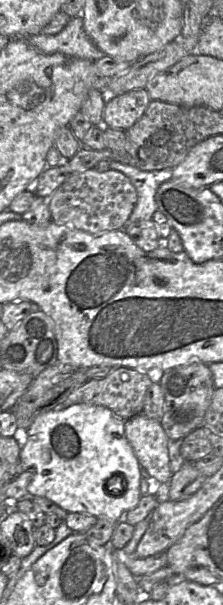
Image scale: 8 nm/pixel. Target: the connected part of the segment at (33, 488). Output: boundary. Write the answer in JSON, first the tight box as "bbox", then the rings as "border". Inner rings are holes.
{"bbox":[20,404,142,521],"border":[[[86,404],[50,411],[38,417],[27,430],[28,440],[20,450],[23,471],[34,474],[27,493],[31,496],[45,497],[67,513],[86,513],[97,519],[121,521],[128,511],[137,506],[142,497],[140,464],[126,438],[125,422],[105,407]],[[114,475],[123,476],[126,480],[126,490],[121,495],[111,495],[106,489],[109,479]]]}

